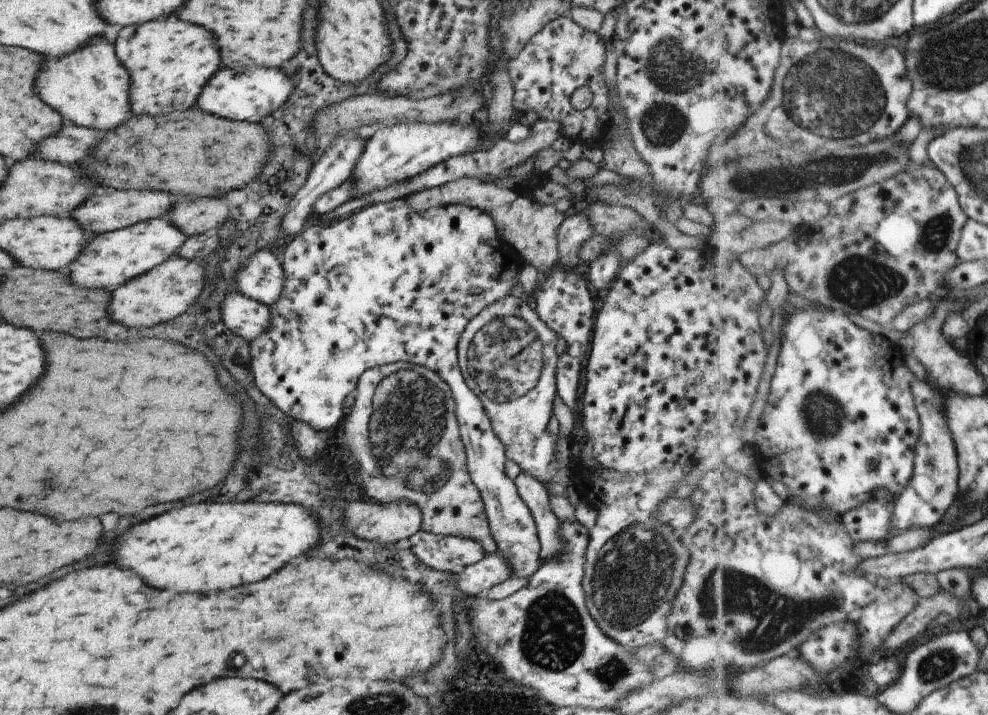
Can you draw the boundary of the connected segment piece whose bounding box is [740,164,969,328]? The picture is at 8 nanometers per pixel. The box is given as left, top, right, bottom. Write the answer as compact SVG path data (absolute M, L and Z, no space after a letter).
M925 164L922 167L911 167L878 185L834 200L830 203L826 217L799 226L788 239L777 245L756 250L741 247L740 261L748 271L757 275L769 276L775 266L782 266L787 285L791 286L795 294L813 302L821 302L827 309L853 314L855 294L855 312L883 328L891 328L892 320L903 309L942 294L946 274L960 261L958 244L969 218L963 210L956 188L949 181L937 166L933 168Z

